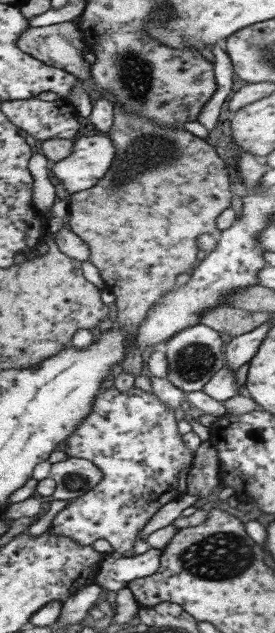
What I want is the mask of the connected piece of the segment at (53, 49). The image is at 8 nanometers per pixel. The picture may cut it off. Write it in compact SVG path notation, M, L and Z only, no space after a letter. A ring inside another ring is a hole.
M73 21L52 24L51 26L31 26L19 40L17 46L54 67L61 67L76 75L81 81L107 97L115 104L115 124L108 136L116 143L116 161L112 169L100 180L93 189L75 193L69 197L67 227L78 234L90 246L90 262L99 269L101 277L108 289L115 296L118 320L126 330L129 338L130 349L128 357L120 363L122 372L140 374L141 366L145 364L138 346L136 346L136 334L140 324L147 318L148 312L161 299L165 292L174 288L175 276L191 270L195 266L195 254L197 254L197 237L202 234L216 233L216 219L221 211L230 207L228 173L223 160L217 156L213 147L204 139L191 134L184 129L160 126L160 123L152 122L151 118L145 118L129 111L127 107L120 106L112 91L104 90L92 79L90 68L92 64L85 62L83 48L87 46L82 30Z

